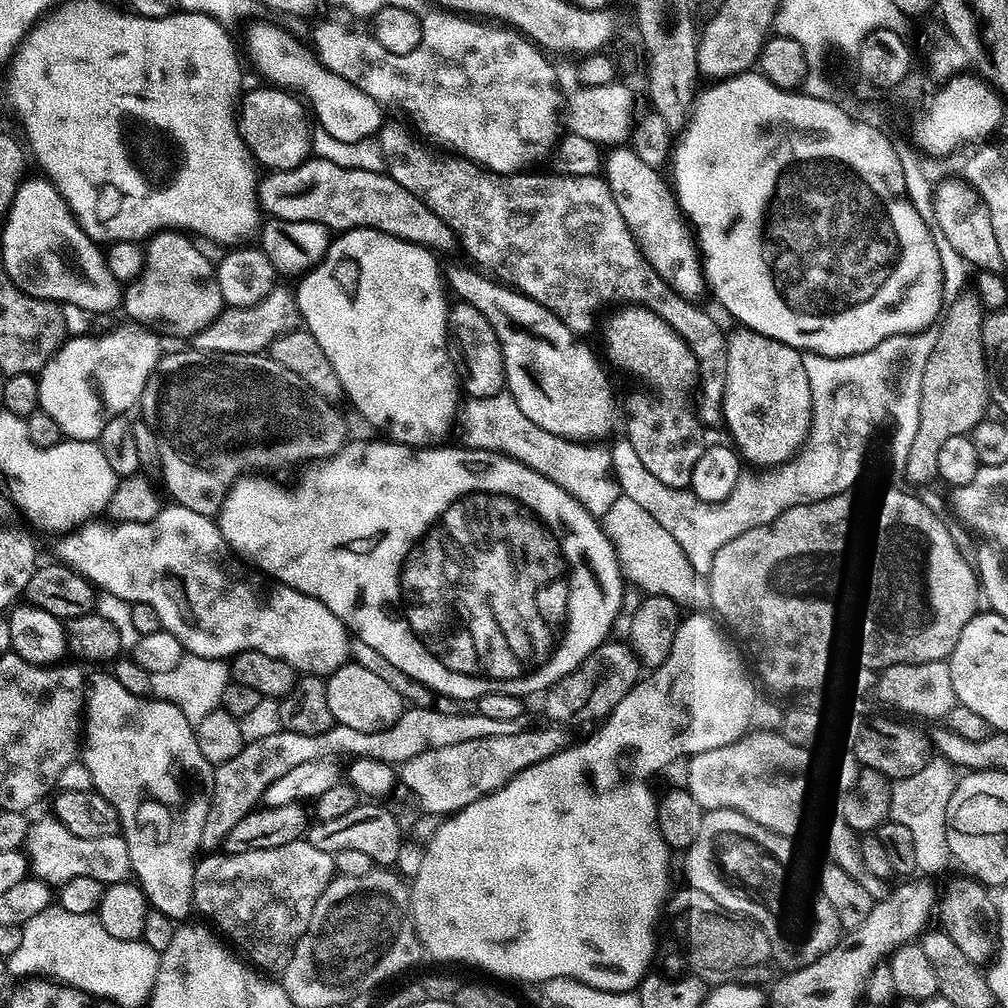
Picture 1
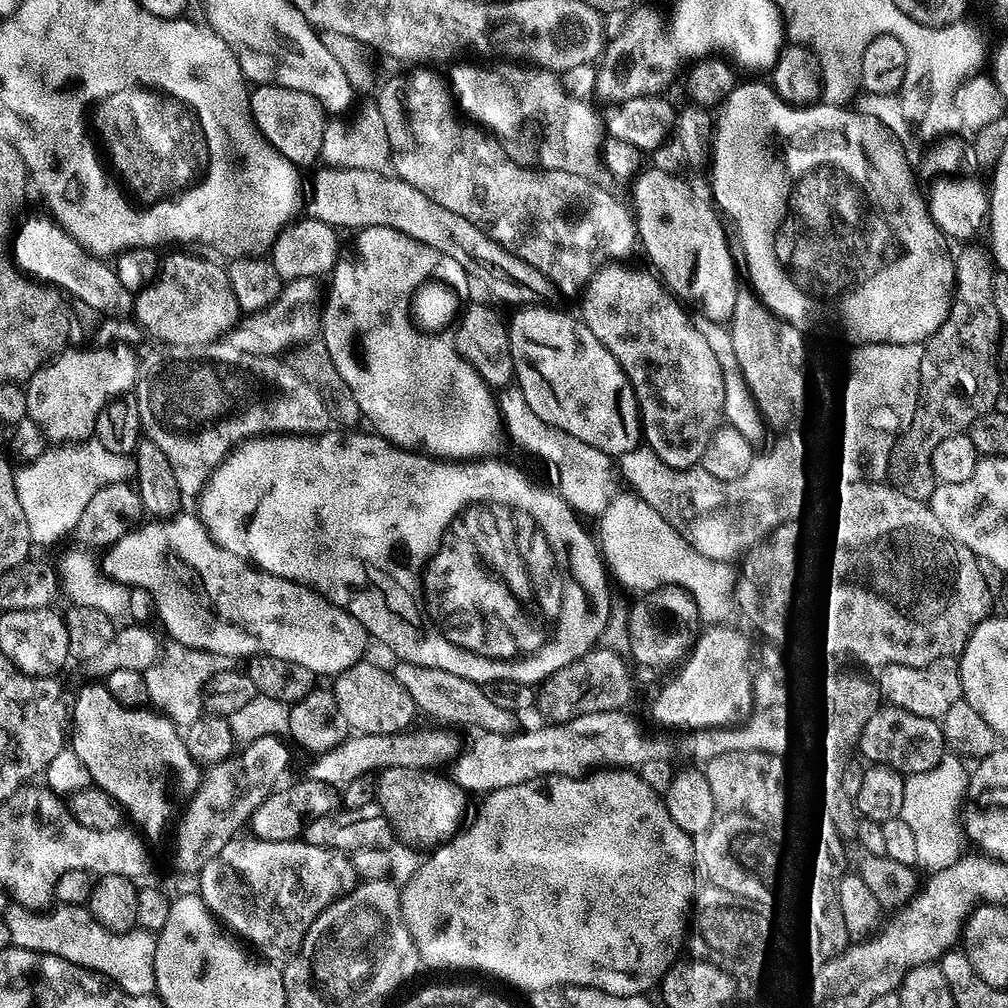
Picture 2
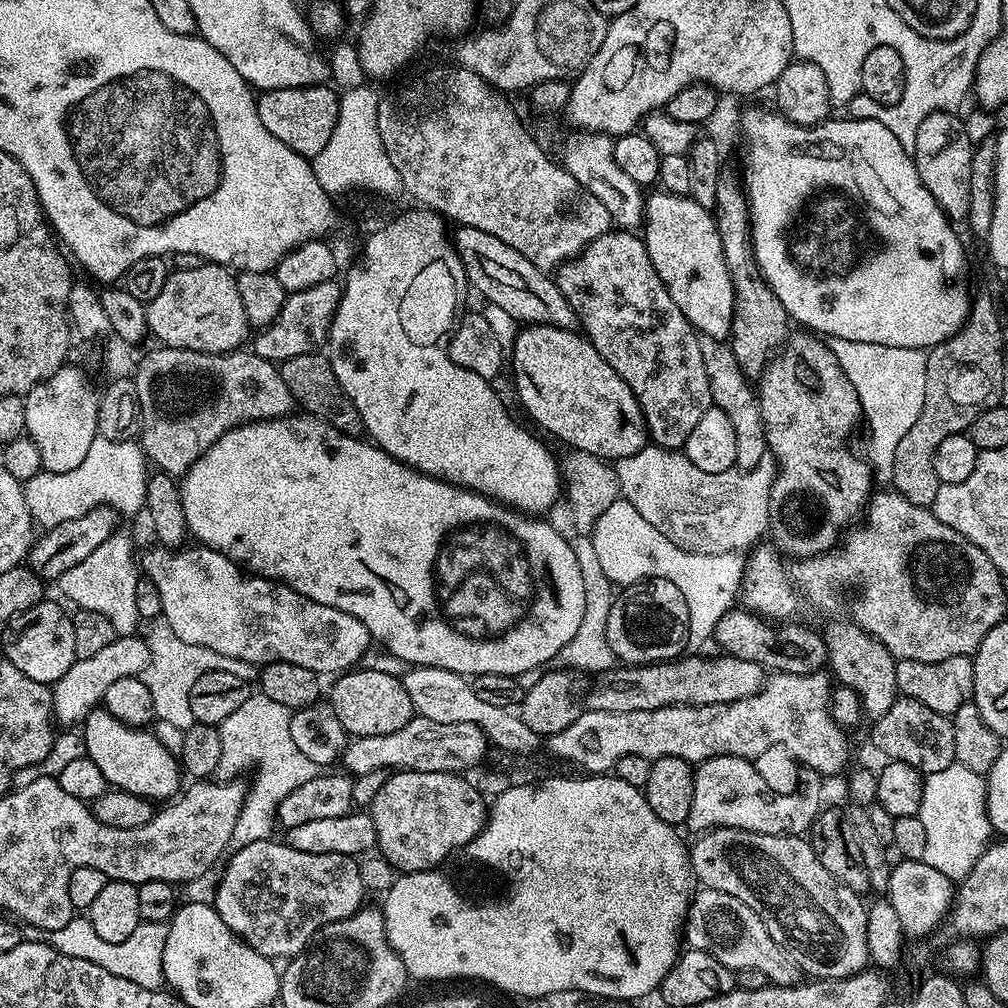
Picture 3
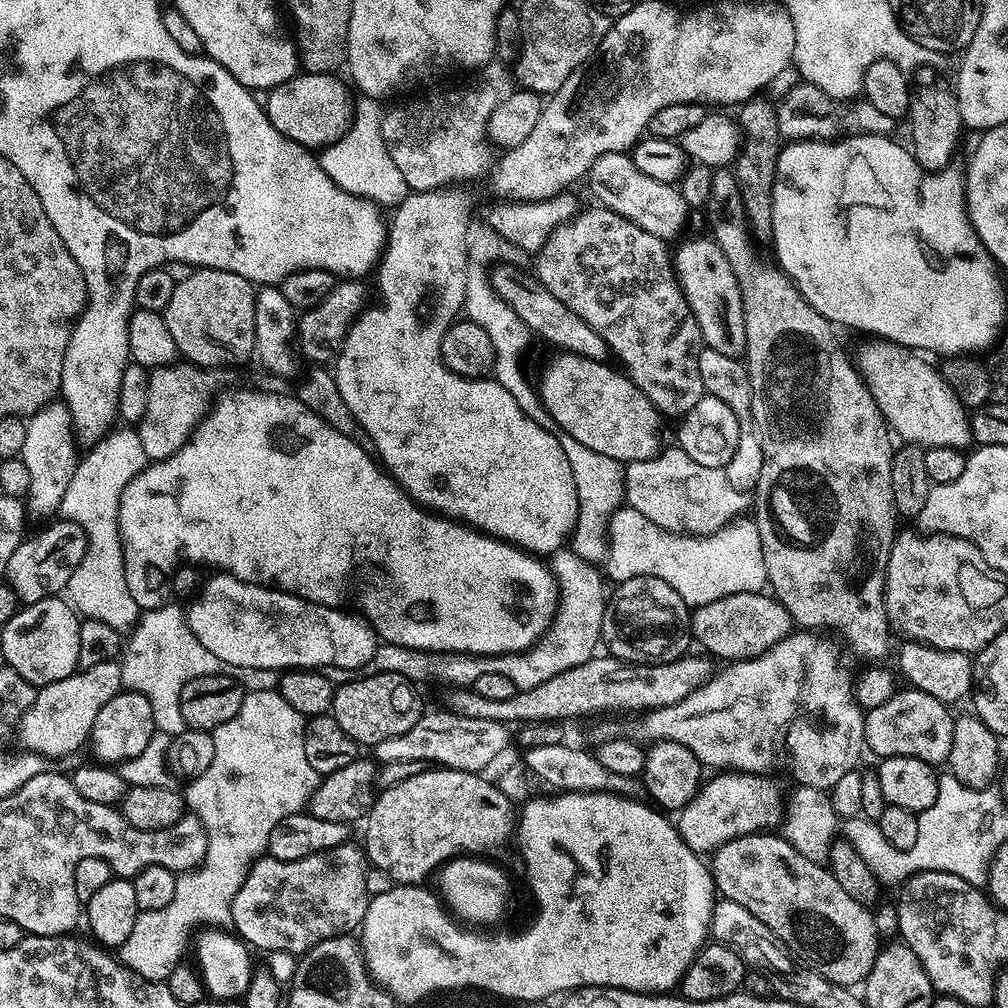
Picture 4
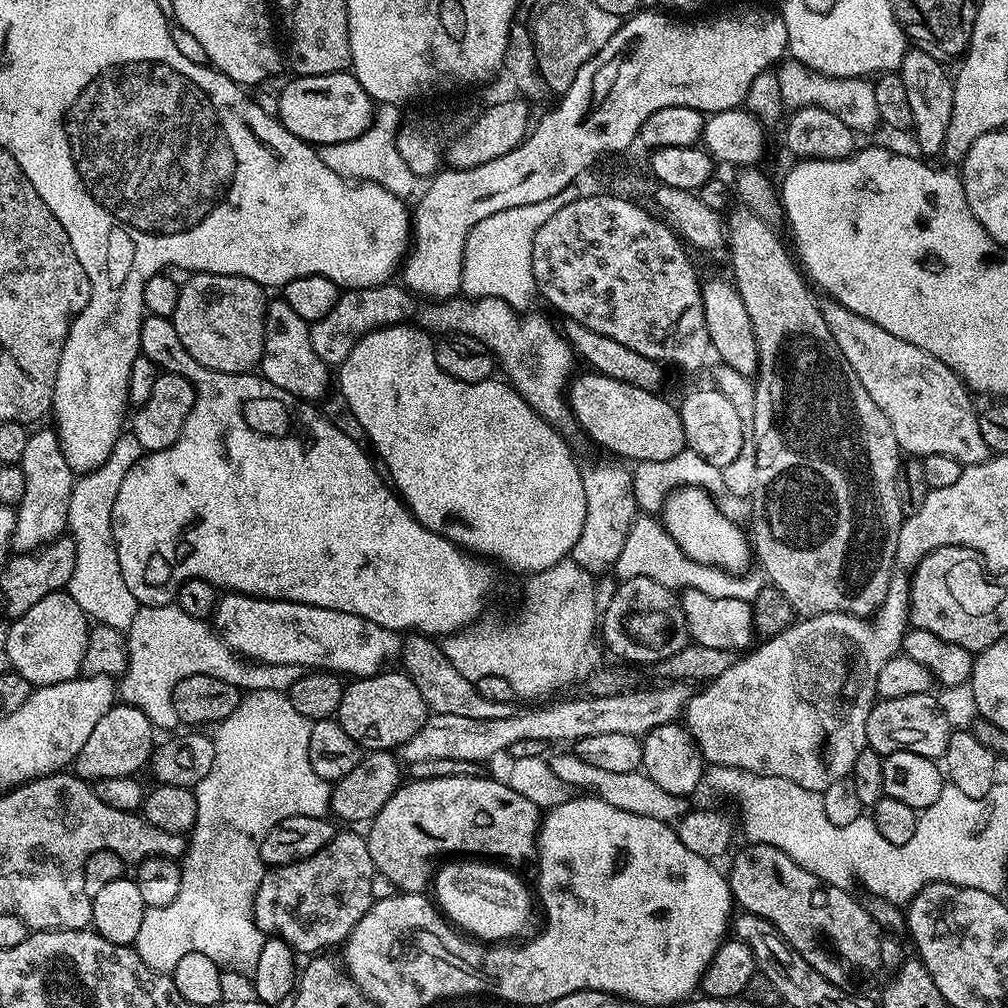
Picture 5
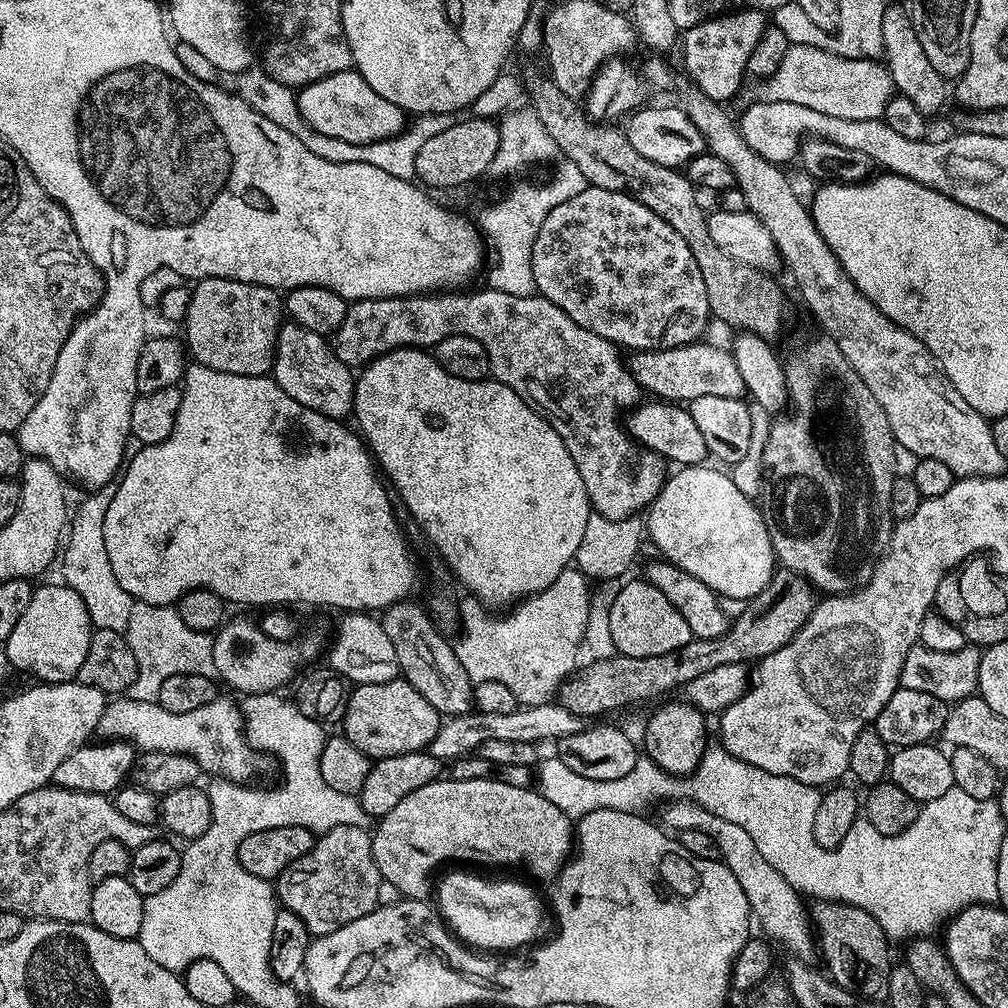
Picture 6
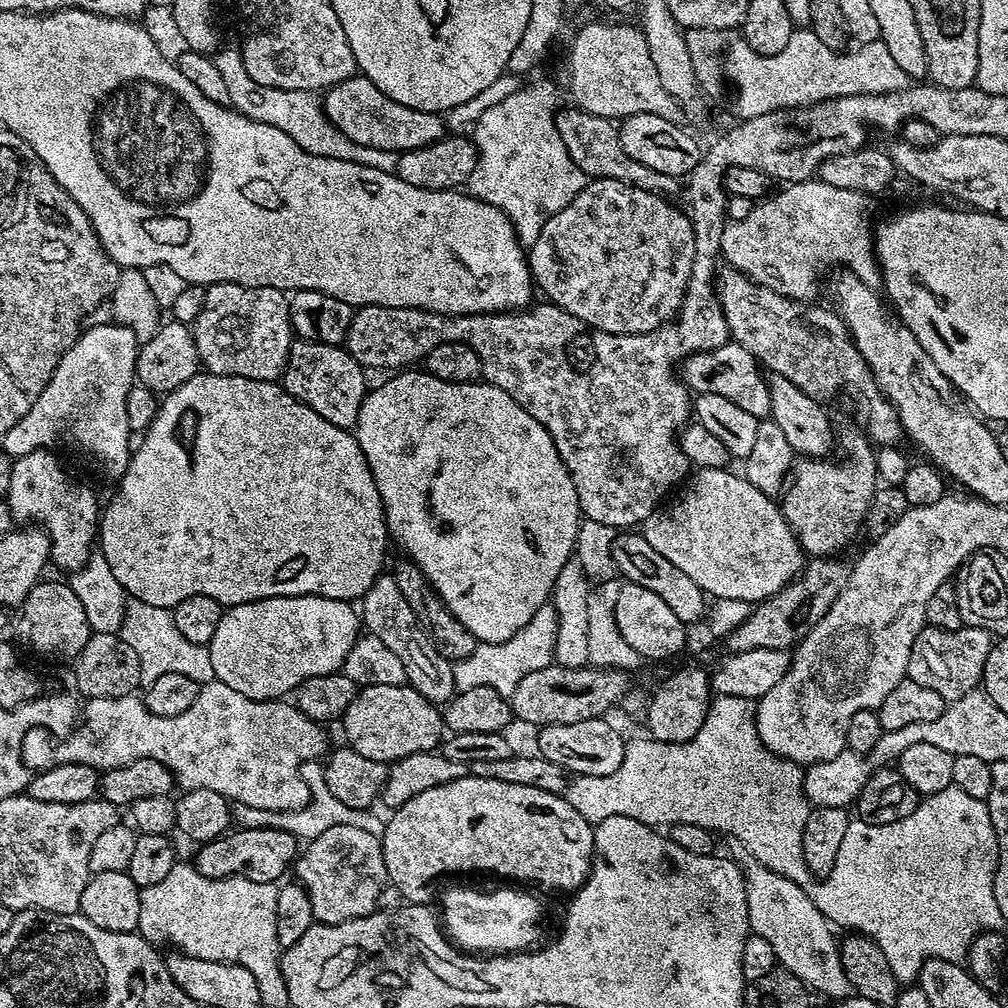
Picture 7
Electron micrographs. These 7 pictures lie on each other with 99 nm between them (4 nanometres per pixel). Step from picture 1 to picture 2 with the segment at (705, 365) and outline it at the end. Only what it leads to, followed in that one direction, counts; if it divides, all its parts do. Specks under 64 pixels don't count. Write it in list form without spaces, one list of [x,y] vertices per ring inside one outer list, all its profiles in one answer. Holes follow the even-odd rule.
[[[422,72],[414,80],[408,78],[396,78],[388,80],[380,88],[380,93],[377,94],[374,100],[374,106],[382,114],[382,123],[386,125],[386,138],[390,144],[392,151],[392,162],[390,165],[391,171],[402,182],[410,182],[410,186],[414,186],[414,190],[420,190],[422,194],[426,194],[426,198],[430,198],[430,202],[438,202],[438,206],[442,206],[446,210],[450,210],[450,214],[458,214],[458,218],[466,218],[466,222],[470,222],[474,226],[485,232],[495,244],[503,246],[507,252],[511,252],[513,256],[522,258],[520,252],[524,252],[524,256],[529,262],[534,262],[534,266],[540,266],[540,273],[548,280],[548,283],[560,288],[580,288],[585,285],[595,276],[598,270],[603,269],[609,262],[616,262],[619,256],[628,256],[632,252],[632,247],[635,249],[638,244],[636,234],[636,223],[633,213],[630,211],[629,205],[624,204],[616,196],[611,196],[606,189],[600,184],[595,184],[592,180],[587,180],[587,175],[579,172],[564,172],[561,168],[549,168],[547,170],[533,170],[523,166],[519,166],[513,161],[505,158],[495,147],[494,149],[488,145],[489,137],[483,131],[471,132],[468,128],[463,128],[456,121],[457,113],[454,111],[453,105],[450,103],[449,97],[440,89],[440,80],[436,76],[431,76],[428,72]]]

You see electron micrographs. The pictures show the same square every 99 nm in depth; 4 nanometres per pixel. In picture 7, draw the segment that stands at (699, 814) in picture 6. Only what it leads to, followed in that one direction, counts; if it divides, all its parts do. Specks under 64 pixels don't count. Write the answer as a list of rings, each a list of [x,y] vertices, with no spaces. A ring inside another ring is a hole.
[[[757,860],[745,861],[742,868],[748,885],[748,927],[774,946],[779,967],[790,970],[813,993],[821,992],[833,1002],[852,996],[854,989],[842,964],[837,933],[822,910],[814,906],[809,889],[804,889],[796,880],[772,872]]]

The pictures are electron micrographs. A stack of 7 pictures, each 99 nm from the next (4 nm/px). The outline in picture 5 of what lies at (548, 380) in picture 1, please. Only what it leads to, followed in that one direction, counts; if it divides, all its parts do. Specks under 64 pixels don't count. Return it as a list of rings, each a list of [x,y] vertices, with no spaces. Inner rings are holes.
[[[584,370],[579,376],[580,373],[569,383],[568,407],[579,431],[584,431],[598,447],[616,456],[625,456],[631,462],[665,462],[686,448],[682,418],[675,403],[663,400],[663,395],[618,382],[600,372]]]

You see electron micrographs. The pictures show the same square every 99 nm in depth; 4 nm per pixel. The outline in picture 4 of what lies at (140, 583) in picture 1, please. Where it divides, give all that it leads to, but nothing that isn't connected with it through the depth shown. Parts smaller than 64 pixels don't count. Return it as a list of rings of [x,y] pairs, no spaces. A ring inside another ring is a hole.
[[[212,574],[208,581],[203,581],[202,587],[195,593],[196,601],[187,605],[186,615],[188,625],[220,660],[221,665],[229,669],[234,666],[254,666],[255,668],[275,668],[277,670],[291,670],[294,668],[310,668],[319,670],[324,666],[342,666],[358,668],[370,661],[378,645],[378,637],[371,624],[359,614],[339,608],[327,608],[309,600],[303,600],[289,592],[282,592],[279,588],[262,584],[247,584],[238,578],[227,574]]]

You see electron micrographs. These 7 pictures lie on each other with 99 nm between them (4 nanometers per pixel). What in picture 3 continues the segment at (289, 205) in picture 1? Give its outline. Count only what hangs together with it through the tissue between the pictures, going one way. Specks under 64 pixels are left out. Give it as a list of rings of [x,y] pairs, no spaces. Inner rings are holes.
[[[457,227],[454,232],[454,247],[460,255],[464,274],[469,285],[472,284],[485,297],[487,303],[506,310],[521,325],[545,324],[555,328],[575,329],[578,321],[576,311],[566,302],[562,290],[549,273],[543,272],[534,262],[530,262],[518,250],[506,246],[498,238],[486,234],[486,230]]]

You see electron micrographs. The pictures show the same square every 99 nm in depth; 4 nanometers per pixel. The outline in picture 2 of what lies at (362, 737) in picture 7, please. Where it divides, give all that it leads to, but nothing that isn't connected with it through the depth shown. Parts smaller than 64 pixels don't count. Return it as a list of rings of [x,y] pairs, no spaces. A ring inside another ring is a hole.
[[[374,668],[371,672],[349,670],[340,673],[331,681],[330,691],[336,699],[338,714],[346,718],[349,729],[361,736],[395,736],[407,729],[412,718],[408,714],[410,701],[403,695],[398,682],[392,678],[384,680],[383,672]]]

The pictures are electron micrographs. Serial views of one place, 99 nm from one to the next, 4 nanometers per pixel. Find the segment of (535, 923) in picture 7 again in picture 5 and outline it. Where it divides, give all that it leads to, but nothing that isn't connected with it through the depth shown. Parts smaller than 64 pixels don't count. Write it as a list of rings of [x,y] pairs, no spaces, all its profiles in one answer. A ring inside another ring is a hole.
[[[482,860],[454,861],[447,861],[443,863],[446,865],[437,869],[432,884],[432,890],[436,892],[434,898],[441,913],[465,933],[470,932],[469,935],[486,942],[500,942],[517,937],[514,935],[525,928],[530,918],[530,896],[523,882],[513,873],[515,871],[503,865]]]

